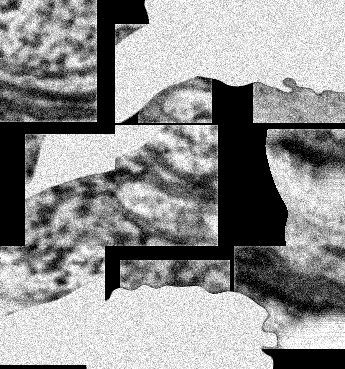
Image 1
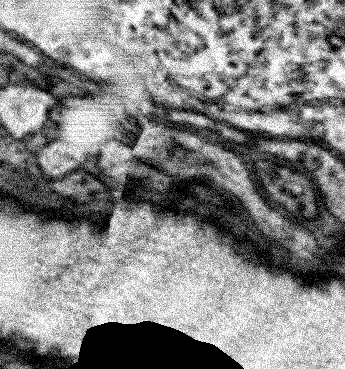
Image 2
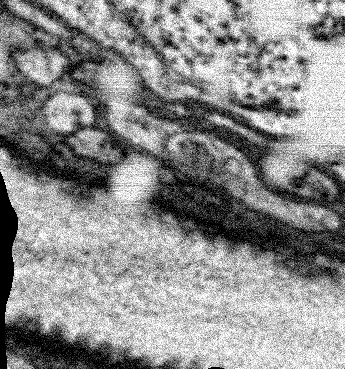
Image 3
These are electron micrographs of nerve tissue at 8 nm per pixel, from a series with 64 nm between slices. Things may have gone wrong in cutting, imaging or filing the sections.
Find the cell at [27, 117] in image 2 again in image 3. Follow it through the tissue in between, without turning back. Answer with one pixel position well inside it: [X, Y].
[44, 67]

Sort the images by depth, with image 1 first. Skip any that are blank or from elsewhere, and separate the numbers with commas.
1, 3, 2

